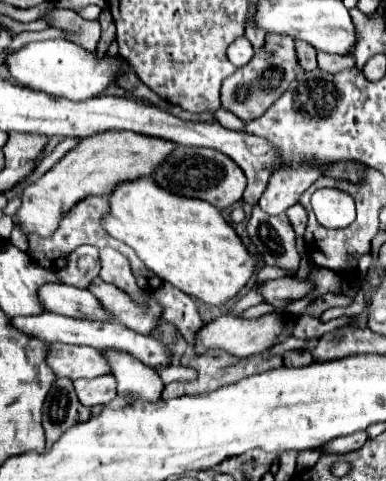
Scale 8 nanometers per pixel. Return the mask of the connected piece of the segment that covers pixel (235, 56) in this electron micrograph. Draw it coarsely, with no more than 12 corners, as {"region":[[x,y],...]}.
{"region":[[244,35],[228,47],[228,59],[236,67],[254,55],[252,45]]}

